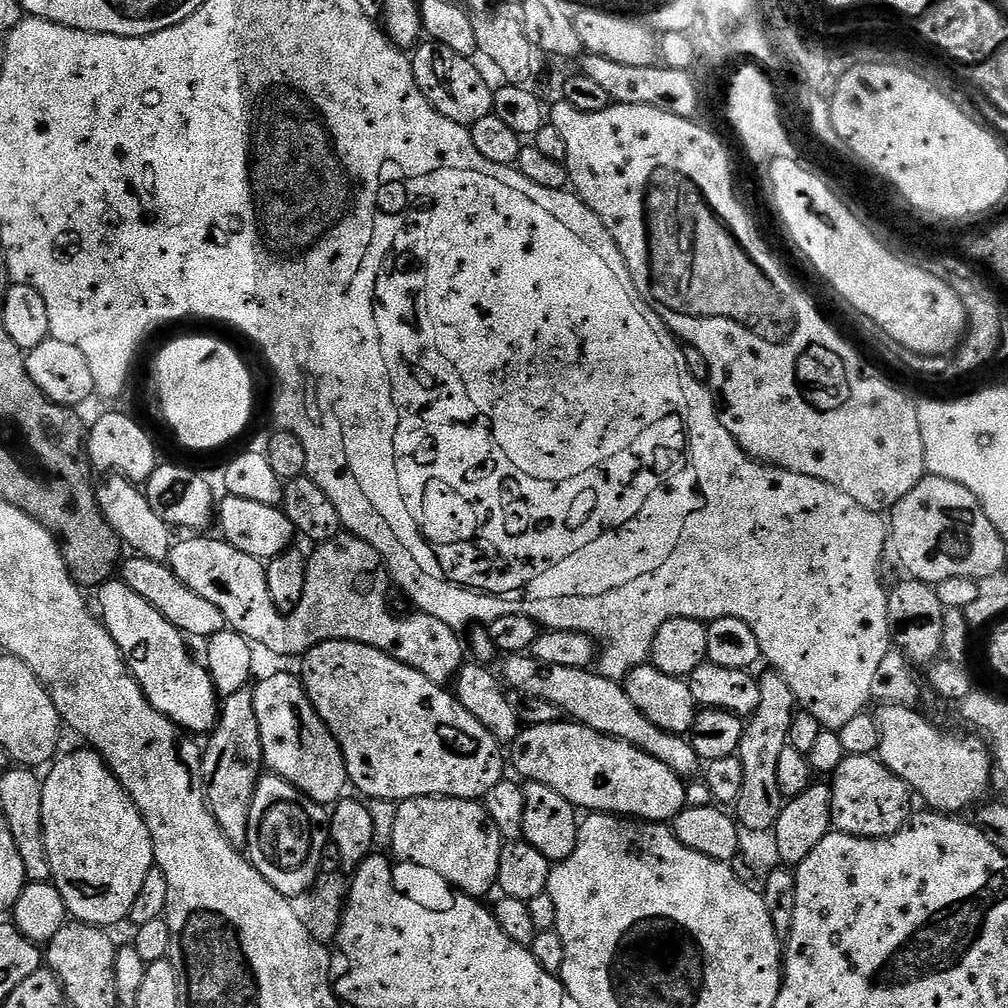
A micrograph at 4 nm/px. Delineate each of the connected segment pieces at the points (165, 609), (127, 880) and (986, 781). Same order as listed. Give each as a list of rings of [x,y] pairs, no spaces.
[[[135,554],[129,555],[129,557],[129,560],[127,557],[119,565],[119,579],[123,580],[124,585],[130,590],[134,590],[134,594],[146,598],[146,602],[150,602],[150,606],[154,606],[154,610],[158,610],[158,614],[166,617],[172,625],[184,633],[185,637],[201,636],[201,638],[207,638],[228,627],[222,610],[218,610],[218,606],[214,606],[214,602],[202,598],[202,594],[194,594],[194,590],[187,588],[174,575],[167,563]]]
[[[87,751],[72,752],[64,757],[61,755],[47,769],[48,776],[43,777],[42,826],[52,871],[51,883],[62,894],[69,917],[73,921],[108,930],[111,924],[123,925],[127,921],[130,906],[134,906],[134,898],[138,898],[138,890],[142,890],[142,882],[146,882],[146,874],[150,874],[154,866],[152,835],[138,806],[108,769],[100,753]]]
[[[884,704],[880,710],[875,713],[880,727],[878,759],[915,795],[917,792],[929,809],[964,814],[971,804],[981,803],[979,800],[992,784],[994,761],[989,745],[979,735],[955,736],[952,732],[943,732],[915,707]]]

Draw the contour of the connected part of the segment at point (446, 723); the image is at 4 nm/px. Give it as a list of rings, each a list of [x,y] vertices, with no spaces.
[[[320,640],[312,645],[309,652],[304,653],[302,663],[304,665],[298,669],[298,675],[304,681],[306,694],[314,710],[318,710],[322,722],[338,742],[351,787],[353,789],[356,787],[361,792],[357,792],[361,797],[403,802],[412,800],[415,796],[455,796],[457,800],[479,801],[487,792],[494,790],[494,786],[498,786],[500,780],[505,779],[504,756],[500,753],[503,752],[502,746],[492,737],[490,730],[486,730],[486,726],[482,726],[482,722],[478,722],[478,718],[474,718],[474,714],[470,714],[470,710],[466,710],[466,706],[462,706],[447,687],[430,682],[430,678],[418,674],[418,670],[390,658],[377,648],[349,640]]]

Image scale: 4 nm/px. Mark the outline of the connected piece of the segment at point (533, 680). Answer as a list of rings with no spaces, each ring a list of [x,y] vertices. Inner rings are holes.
[[[530,654],[504,656],[502,662],[504,665],[498,668],[498,672],[509,689],[542,698],[575,723],[585,724],[590,730],[634,745],[638,750],[650,754],[650,758],[658,758],[662,766],[670,766],[677,777],[692,776],[696,771],[697,775],[701,771],[702,761],[694,750],[691,739],[654,726],[654,722],[650,722],[650,718],[646,718],[646,714],[642,714],[642,710],[638,710],[638,706],[630,702],[630,694],[626,694],[621,681],[606,678],[600,671],[592,668],[554,666],[550,662],[538,662]]]

